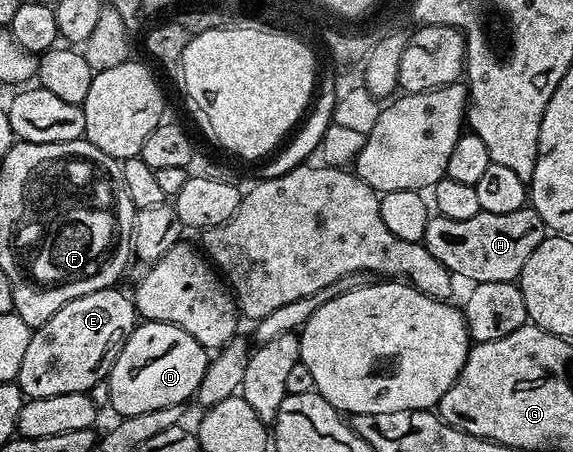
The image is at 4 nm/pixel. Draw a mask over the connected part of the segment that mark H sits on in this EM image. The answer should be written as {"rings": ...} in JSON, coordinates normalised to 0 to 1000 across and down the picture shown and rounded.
{"rings":[[[928,456],[908,458],[899,471],[850,471],[839,465],[815,489],[792,489],[789,480],[757,473],[745,489],[742,549],[799,619],[818,617],[820,628],[850,622],[894,626],[908,619],[920,569],[955,524],[955,504]]]}

